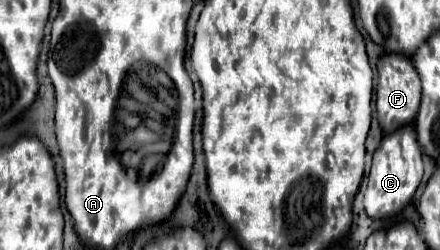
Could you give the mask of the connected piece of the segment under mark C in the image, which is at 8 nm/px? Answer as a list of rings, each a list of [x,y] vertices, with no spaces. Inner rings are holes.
[[[406,125],[390,135],[386,135],[374,153],[370,177],[368,177],[368,189],[364,193],[364,209],[366,209],[368,217],[388,219],[388,217],[398,215],[412,201],[412,197],[422,181],[422,175],[424,175],[422,151],[418,147],[414,129],[410,125]]]

